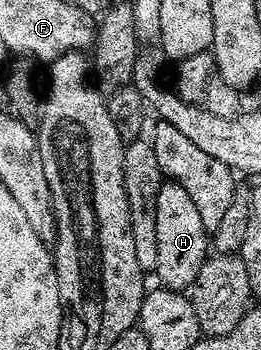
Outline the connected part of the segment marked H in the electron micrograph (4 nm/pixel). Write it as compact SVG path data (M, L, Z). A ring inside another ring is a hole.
M175 182L161 183L156 199L156 221L158 222L158 262L154 269L159 283L173 292L191 289L210 255L210 233L202 226L202 218L190 199L190 194Z

